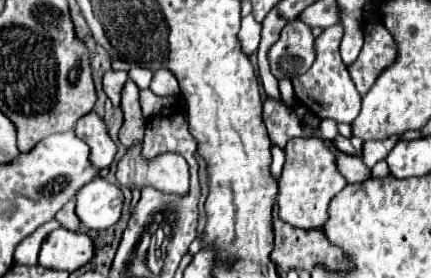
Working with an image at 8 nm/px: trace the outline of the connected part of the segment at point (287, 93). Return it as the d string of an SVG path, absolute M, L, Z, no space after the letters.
M286 77L280 79L278 81L278 88L280 91L282 102L287 106L293 106L296 101L291 79Z

